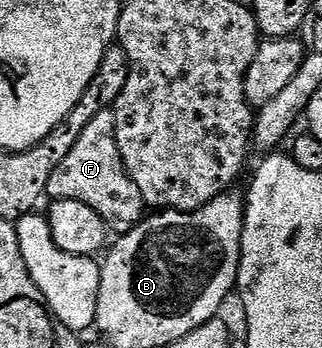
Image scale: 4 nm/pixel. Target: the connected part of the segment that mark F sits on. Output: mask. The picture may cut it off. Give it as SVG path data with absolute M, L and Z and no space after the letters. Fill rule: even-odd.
M114 109L97 112L97 116L93 116L93 121L86 126L85 132L81 132L77 144L73 144L69 156L65 156L65 160L61 160L57 167L57 172L53 172L46 197L51 200L81 200L81 204L89 204L89 208L93 208L93 212L101 216L103 223L114 233L116 230L116 235L119 236L128 234L134 226L143 221L143 197L141 192L137 192L137 184L133 184L117 148Z

